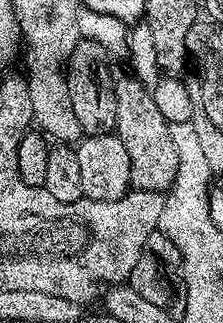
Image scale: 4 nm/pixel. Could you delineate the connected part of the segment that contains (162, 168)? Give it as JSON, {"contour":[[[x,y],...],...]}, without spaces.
{"contour":[[[134,75],[115,77],[115,94],[117,95],[117,123],[115,133],[125,143],[125,151],[129,151],[129,167],[131,168],[131,189],[144,189],[154,193],[166,194],[167,190],[176,184],[181,171],[180,146],[175,146],[175,137],[171,134],[172,126],[165,116],[161,115],[160,108],[154,102],[154,95],[148,86],[144,85]]]}

